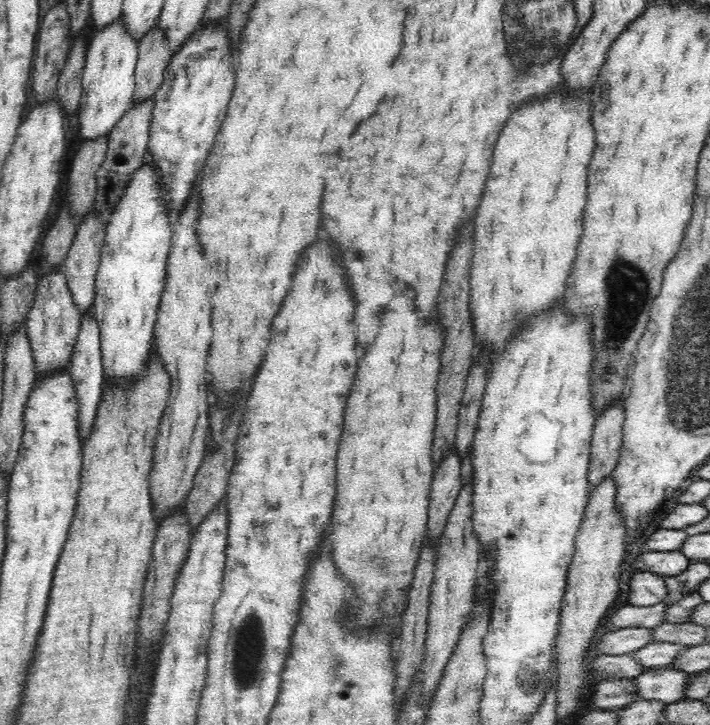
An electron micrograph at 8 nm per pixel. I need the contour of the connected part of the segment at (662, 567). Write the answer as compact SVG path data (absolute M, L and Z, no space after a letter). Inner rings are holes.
M647 551L640 554L632 567L638 572L652 572L653 574L666 576L678 576L688 569L691 561L682 554L682 551L654 552Z

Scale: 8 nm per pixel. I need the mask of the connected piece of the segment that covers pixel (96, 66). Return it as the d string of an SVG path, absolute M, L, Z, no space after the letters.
M120 18L106 29L94 34L87 47L82 74L80 102L80 136L82 140L99 140L109 137L110 131L125 117L131 108L135 92L135 66L139 43L127 36Z

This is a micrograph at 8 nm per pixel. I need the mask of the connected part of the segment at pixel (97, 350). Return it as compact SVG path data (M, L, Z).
M90 308L88 312L81 313L80 330L77 344L74 346L73 361L71 362L70 368L78 401L78 434L82 447L84 447L86 438L92 433L92 424L94 424L96 408L98 408L98 402L100 402L100 396L102 396L102 386L104 385L102 350L100 345L99 326L95 320L93 309Z

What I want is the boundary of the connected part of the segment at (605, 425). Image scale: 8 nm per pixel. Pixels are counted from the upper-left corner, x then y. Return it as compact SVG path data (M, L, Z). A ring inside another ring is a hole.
M624 398L609 406L595 421L591 436L588 486L592 492L618 464L623 442Z

